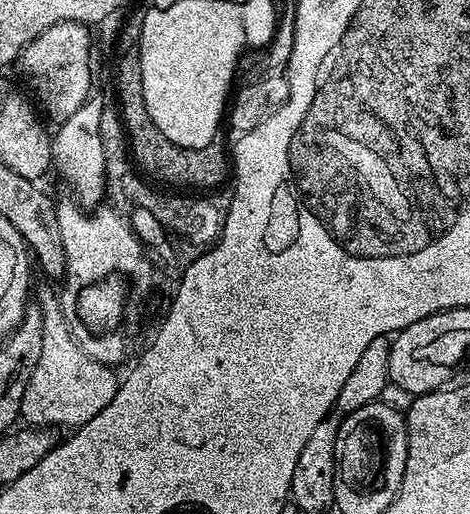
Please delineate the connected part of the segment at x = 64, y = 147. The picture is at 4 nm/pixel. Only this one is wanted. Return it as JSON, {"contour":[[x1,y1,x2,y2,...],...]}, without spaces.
{"contour":[[89,98,67,120,58,125,59,128,50,137,51,142,51,163,54,171,59,171,59,176,63,180,68,180,75,187,78,203,80,205,91,204,95,206,100,203,99,199,104,199,107,179,105,179,105,150,101,150,101,138,99,137,99,127,101,126,101,110,103,100]]}

